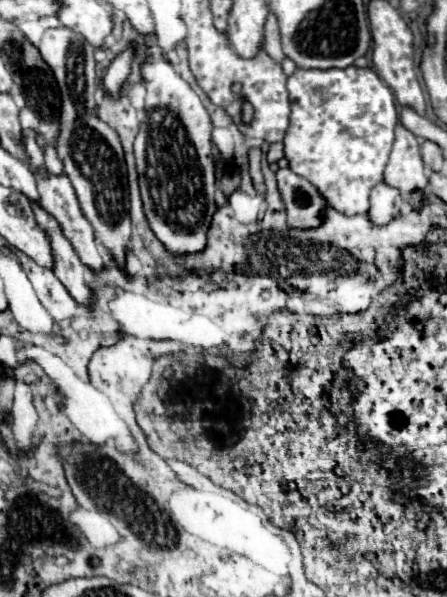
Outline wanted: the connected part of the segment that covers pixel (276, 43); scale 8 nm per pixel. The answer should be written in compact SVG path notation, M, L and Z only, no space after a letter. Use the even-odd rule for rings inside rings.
M268 16L268 22L266 22L266 42L264 42L264 50L266 54L276 60L276 62L282 62L286 56L282 52L282 46L280 46L280 32L278 32L278 26L276 26L276 18L274 16Z

